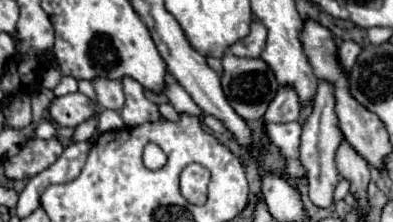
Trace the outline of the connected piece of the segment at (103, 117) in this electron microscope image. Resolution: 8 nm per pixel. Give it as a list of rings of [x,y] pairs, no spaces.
[[[111,109],[101,111],[101,113],[99,113],[97,129],[99,129],[101,133],[105,133],[105,131],[113,131],[113,127],[125,127],[125,125],[121,123],[119,113],[117,113],[117,111],[111,111]]]

